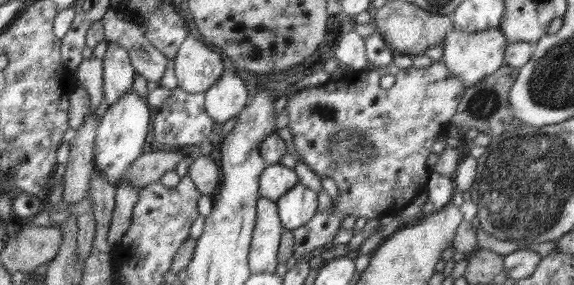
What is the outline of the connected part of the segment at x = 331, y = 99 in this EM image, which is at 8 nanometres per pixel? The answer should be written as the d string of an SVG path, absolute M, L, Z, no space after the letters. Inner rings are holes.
M432 62L425 68L410 66L399 69L388 64L376 71L362 69L346 72L335 82L330 79L322 86L302 88L294 91L286 102L288 124L292 132L292 141L297 156L306 167L320 177L332 178L338 187L338 196L333 199L332 207L316 212L303 227L293 230L296 259L302 259L310 253L320 253L320 249L329 249L334 235L340 231L344 217L365 217L366 219L394 216L420 195L429 180L430 168L426 161L432 153L437 134L448 132L448 123L456 113L459 101L465 94L466 85L448 69L444 62ZM384 75L394 75L395 83L389 89L380 86Z

